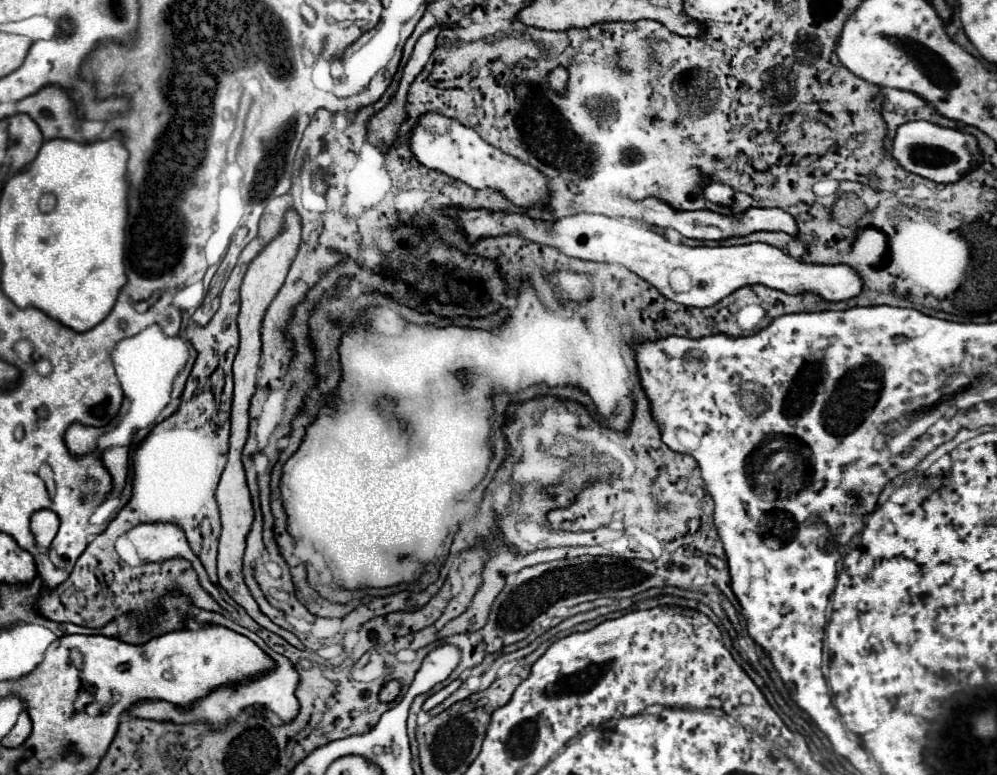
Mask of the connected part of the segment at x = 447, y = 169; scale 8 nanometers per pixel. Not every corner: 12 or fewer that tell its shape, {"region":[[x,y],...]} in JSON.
{"region":[[423,113],[409,135],[421,165],[513,205],[545,205],[547,177],[473,129]]}

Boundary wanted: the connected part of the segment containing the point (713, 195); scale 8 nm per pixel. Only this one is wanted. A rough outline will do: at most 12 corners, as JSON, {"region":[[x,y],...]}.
{"region":[[709,177],[701,181],[701,195],[713,203],[731,205],[735,191]]}

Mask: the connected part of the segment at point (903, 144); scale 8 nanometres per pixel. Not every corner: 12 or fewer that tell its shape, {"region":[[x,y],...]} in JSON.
{"region":[[929,121],[899,125],[891,155],[943,185],[981,165],[973,135]]}

